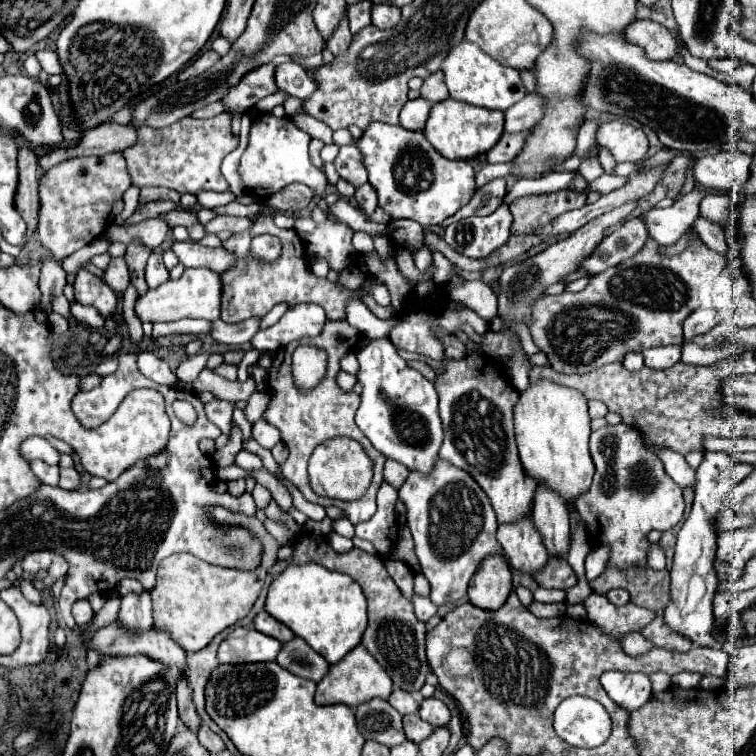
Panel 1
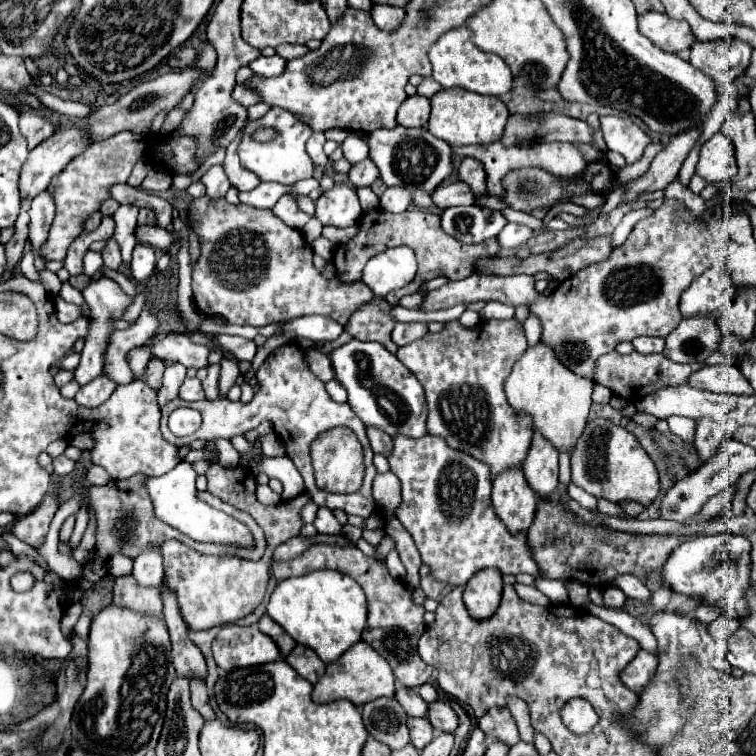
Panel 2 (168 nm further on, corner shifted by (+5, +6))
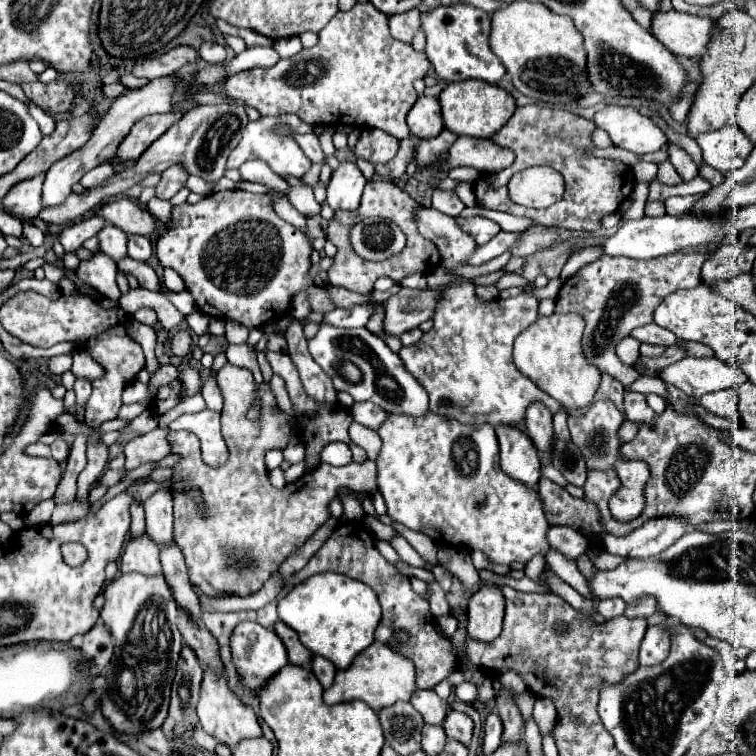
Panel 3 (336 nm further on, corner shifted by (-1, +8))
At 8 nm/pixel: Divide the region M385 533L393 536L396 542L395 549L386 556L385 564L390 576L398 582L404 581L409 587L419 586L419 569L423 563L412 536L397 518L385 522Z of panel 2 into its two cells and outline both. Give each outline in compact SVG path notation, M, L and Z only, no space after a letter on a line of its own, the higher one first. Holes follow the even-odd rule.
M397 518L385 522L385 533L393 536L396 542L395 548L398 551L400 561L406 568L405 584L409 587L419 586L421 581L419 569L423 563L412 536L407 533L407 529L403 528Z
M396 548L386 556L385 564L393 579L398 582L403 582L405 580L406 568L404 564L402 564L402 561L400 561Z

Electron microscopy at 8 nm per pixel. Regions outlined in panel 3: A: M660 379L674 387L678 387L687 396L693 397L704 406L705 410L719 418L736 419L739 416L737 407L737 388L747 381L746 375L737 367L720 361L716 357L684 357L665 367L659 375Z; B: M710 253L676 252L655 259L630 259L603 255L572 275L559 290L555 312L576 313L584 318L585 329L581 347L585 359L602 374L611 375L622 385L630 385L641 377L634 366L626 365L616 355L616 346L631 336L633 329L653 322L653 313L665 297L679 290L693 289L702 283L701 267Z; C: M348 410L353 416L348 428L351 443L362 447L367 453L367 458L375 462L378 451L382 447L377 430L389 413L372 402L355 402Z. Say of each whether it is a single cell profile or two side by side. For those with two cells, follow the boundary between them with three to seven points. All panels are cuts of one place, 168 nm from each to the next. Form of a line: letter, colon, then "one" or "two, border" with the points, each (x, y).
A: two, border (736, 388), (729, 387), (707, 392), (698, 401)
B: one
C: two, border (352, 420), (364, 425), (376, 430)

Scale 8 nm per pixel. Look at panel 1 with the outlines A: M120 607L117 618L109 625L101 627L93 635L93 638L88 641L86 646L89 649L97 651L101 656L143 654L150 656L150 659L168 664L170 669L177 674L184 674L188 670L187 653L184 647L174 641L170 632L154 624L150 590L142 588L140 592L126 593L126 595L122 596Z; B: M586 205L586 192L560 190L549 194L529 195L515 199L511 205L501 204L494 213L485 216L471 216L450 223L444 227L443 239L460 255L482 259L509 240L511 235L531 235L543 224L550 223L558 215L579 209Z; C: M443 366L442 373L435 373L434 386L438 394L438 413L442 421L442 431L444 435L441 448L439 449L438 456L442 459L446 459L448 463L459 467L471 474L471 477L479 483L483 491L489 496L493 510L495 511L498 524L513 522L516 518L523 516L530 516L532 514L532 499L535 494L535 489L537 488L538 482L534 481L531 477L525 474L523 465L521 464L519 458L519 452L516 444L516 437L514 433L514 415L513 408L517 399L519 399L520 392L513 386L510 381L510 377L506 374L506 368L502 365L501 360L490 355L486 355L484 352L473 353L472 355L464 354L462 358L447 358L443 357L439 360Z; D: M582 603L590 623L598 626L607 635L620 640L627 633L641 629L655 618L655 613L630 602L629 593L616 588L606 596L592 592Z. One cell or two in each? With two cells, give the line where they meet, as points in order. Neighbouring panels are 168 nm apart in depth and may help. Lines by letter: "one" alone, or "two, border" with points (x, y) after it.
A: two, border (116, 619), (119, 619), (130, 628), (149, 627), (153, 624)
B: two, border (508, 205), (512, 215), (512, 234)
C: one
D: two, border (606, 596), (615, 605), (629, 602)

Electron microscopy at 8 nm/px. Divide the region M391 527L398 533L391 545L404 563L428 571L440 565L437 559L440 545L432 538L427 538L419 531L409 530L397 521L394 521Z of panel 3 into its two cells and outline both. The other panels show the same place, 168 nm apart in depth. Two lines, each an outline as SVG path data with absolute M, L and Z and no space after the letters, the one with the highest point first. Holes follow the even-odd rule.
M394 521L391 526L395 529L398 535L405 537L409 545L416 550L423 559L426 559L427 563L431 565L431 568L439 566L437 559L437 553L439 550L439 544L435 543L432 538L427 538L424 534L419 531L409 530L397 521Z
M397 535L393 541L391 541L392 547L400 555L400 559L412 567L419 567L422 569L431 570L431 565L427 563L426 559L423 559L420 554L409 545L405 537Z

